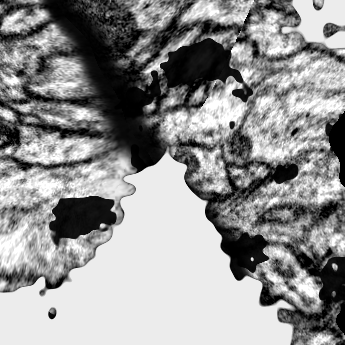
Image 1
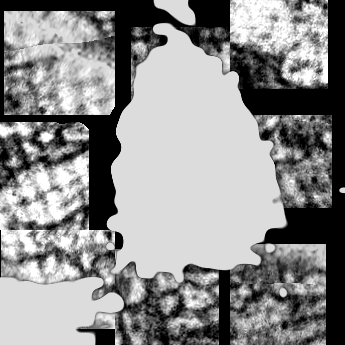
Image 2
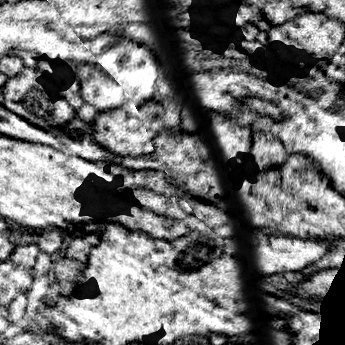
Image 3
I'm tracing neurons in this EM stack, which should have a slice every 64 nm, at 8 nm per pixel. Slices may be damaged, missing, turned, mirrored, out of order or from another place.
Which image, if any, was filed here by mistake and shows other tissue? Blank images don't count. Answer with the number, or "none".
none

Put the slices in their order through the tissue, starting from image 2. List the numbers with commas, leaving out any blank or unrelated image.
2, 3, 1

